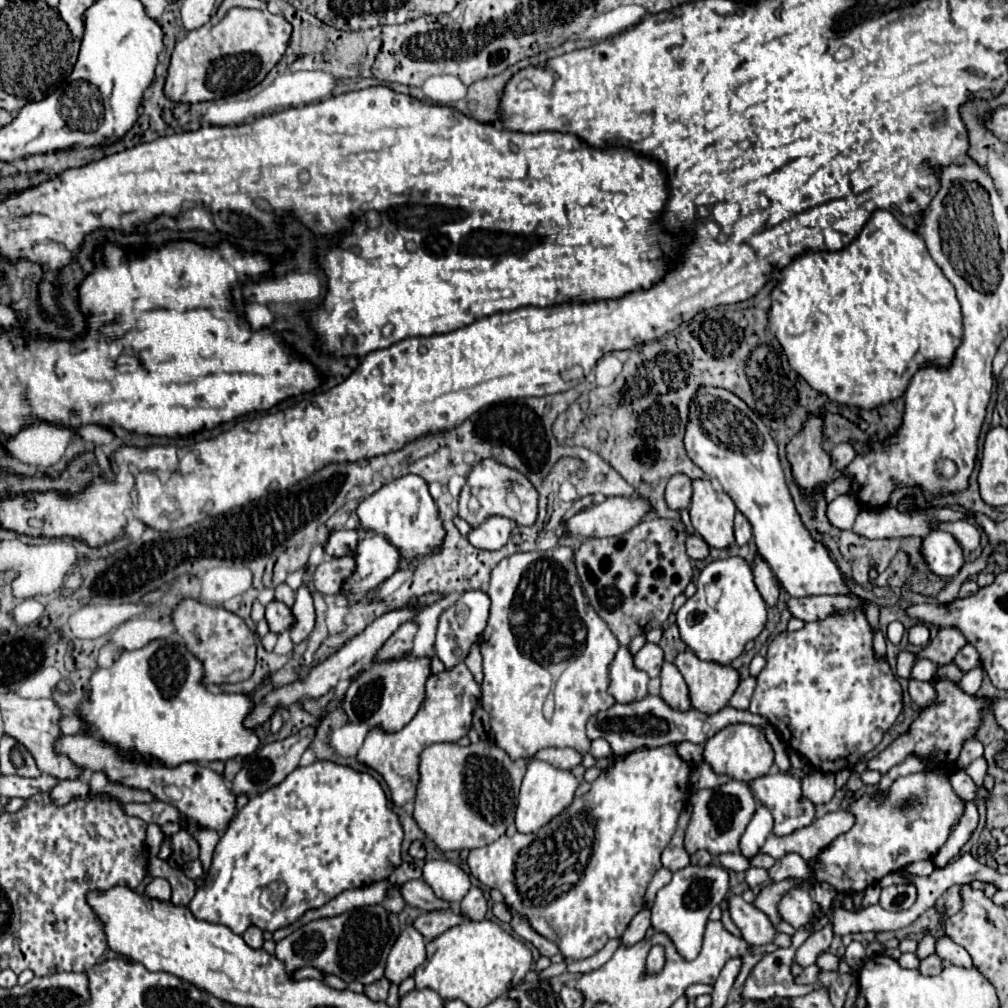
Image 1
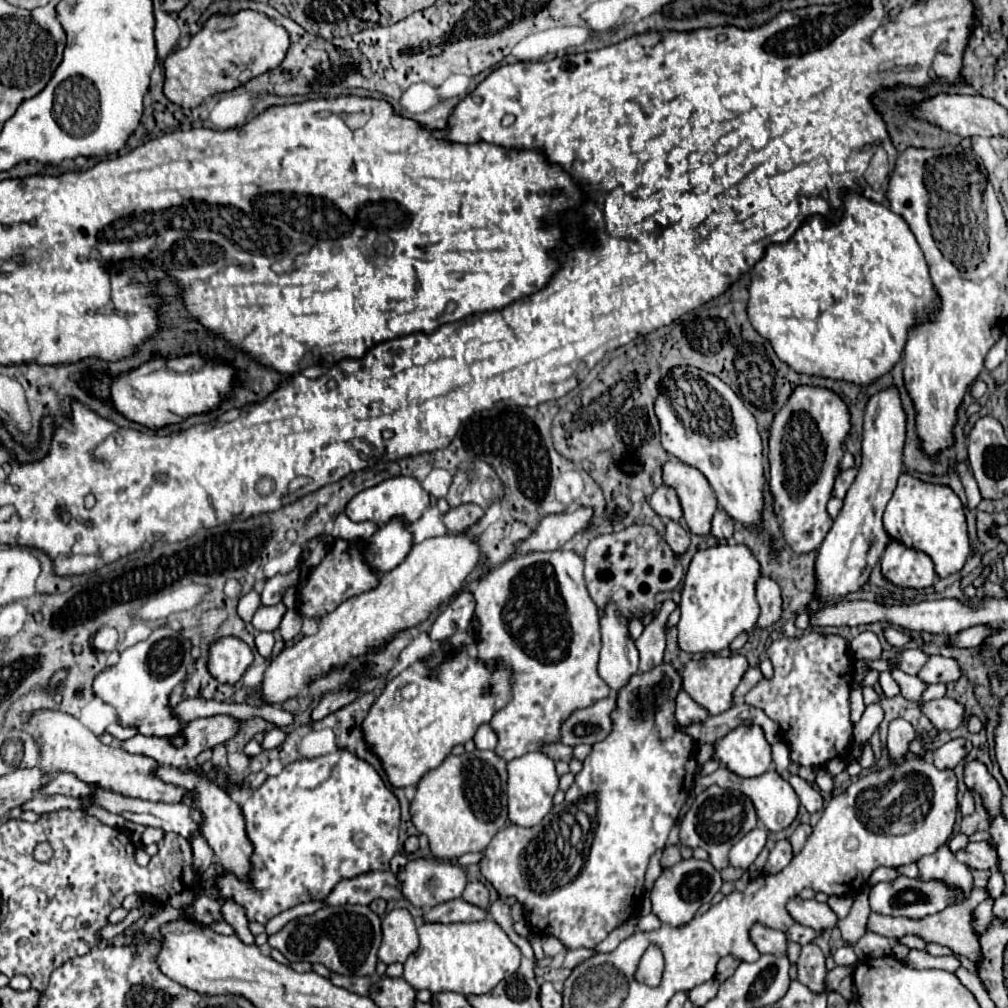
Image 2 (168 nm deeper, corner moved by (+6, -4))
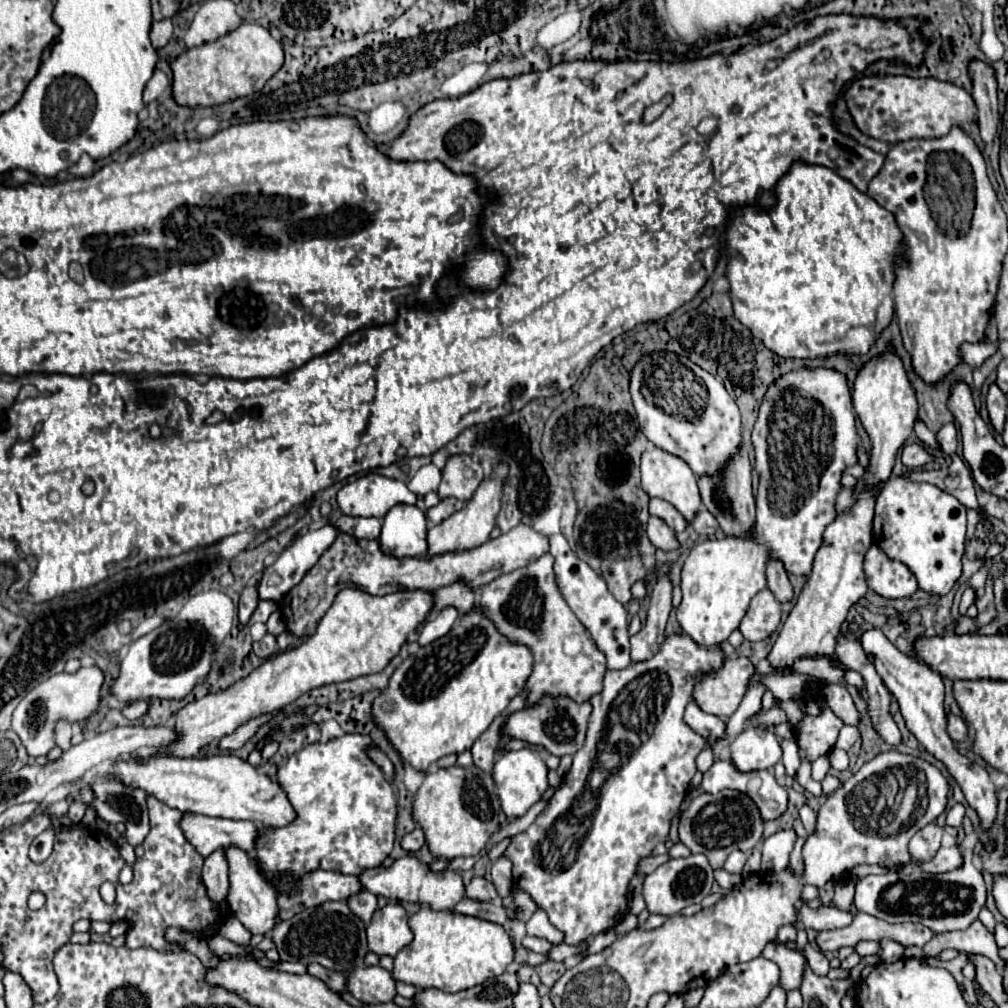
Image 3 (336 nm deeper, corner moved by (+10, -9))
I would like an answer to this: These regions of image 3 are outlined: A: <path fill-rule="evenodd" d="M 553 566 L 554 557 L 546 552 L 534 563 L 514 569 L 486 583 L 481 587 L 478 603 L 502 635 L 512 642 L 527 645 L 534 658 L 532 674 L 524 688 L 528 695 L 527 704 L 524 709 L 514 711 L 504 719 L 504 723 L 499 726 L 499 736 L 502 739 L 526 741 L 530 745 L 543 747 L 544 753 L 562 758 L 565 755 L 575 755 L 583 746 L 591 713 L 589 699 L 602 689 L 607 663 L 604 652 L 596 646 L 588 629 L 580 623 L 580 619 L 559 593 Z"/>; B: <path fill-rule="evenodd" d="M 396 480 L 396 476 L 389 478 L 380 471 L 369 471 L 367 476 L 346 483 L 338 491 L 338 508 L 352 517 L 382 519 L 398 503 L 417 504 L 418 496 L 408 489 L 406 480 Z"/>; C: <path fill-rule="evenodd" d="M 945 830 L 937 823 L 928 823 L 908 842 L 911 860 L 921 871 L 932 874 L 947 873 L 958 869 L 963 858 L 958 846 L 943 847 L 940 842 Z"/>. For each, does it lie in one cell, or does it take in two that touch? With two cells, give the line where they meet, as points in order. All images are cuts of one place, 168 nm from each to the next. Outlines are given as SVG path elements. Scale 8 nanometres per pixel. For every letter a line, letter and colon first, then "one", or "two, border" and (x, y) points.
A: two, border (588, 701), (576, 701), (570, 696), (546, 693), (537, 701), (527, 704)
B: one
C: two, border (941, 846), (931, 857), (916, 862)

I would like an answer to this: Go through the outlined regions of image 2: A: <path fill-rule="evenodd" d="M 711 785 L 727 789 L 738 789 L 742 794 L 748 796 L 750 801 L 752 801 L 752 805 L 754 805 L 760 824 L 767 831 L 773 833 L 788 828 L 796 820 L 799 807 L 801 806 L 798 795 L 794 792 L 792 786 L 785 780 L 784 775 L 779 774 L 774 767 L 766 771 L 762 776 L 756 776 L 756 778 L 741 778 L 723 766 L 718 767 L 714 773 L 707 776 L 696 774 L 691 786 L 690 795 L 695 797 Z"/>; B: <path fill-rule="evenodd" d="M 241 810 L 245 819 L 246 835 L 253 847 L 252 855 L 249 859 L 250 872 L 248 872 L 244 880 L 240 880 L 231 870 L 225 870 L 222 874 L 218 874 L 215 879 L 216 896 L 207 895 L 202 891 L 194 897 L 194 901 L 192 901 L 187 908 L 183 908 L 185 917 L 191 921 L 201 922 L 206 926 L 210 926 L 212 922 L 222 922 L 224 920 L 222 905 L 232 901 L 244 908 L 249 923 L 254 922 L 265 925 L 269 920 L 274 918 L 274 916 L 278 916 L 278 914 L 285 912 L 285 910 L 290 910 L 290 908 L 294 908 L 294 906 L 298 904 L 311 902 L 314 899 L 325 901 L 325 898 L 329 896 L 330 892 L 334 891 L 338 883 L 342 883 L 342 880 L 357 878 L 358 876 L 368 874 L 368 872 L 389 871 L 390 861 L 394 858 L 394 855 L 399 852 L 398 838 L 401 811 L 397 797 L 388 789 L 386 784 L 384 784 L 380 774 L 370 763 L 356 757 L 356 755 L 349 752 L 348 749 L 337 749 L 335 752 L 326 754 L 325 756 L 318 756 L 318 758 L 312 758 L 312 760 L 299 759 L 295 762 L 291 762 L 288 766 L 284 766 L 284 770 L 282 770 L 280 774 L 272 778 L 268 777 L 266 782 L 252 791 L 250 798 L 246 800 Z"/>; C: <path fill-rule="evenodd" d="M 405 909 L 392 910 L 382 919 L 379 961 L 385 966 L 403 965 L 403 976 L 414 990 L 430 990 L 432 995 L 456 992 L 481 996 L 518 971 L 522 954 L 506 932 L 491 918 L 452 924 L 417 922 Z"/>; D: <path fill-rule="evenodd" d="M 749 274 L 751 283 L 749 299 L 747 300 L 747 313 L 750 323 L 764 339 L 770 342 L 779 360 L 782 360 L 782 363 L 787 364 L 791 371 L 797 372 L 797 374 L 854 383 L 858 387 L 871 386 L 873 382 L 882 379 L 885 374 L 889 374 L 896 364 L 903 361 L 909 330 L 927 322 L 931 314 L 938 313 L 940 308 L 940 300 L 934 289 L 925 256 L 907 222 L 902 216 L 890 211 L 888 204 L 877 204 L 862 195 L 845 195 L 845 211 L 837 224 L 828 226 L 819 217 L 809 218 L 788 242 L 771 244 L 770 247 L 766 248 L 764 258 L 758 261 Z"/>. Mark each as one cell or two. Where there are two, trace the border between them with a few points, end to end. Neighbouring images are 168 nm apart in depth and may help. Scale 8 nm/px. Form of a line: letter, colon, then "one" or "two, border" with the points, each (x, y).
A: one
B: one
C: two, border (418, 922), (416, 925), (418, 946), (403, 964)
D: one

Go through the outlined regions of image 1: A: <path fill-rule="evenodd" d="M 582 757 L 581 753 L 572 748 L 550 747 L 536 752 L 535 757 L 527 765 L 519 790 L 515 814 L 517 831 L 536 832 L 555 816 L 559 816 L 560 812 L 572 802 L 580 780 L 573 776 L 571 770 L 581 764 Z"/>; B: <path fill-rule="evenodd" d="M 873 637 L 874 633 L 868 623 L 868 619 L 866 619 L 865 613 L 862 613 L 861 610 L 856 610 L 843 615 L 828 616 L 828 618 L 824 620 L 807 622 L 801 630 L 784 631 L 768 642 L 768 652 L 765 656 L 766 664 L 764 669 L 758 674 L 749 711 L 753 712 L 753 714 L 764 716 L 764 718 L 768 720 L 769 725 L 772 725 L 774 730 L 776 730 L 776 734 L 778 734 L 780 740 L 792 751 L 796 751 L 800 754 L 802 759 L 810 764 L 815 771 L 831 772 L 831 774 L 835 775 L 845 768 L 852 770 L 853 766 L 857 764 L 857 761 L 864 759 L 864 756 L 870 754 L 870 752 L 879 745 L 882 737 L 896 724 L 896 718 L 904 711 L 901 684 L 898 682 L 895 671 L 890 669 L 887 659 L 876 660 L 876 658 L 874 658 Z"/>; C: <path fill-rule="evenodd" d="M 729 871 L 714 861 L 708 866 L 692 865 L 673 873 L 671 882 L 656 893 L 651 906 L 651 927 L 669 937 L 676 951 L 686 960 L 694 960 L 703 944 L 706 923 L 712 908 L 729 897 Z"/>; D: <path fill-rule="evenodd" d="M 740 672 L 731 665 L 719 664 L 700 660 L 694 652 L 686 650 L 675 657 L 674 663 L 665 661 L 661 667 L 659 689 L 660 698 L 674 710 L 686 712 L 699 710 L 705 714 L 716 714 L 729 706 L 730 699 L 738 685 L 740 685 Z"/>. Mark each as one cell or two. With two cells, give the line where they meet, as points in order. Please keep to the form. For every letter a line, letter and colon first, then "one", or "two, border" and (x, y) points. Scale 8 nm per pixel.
A: two, border (534, 758), (546, 760), (555, 767), (570, 771)
B: one
C: one
D: two, border (672, 663), (679, 671), (688, 688), (688, 699), (693, 708)

